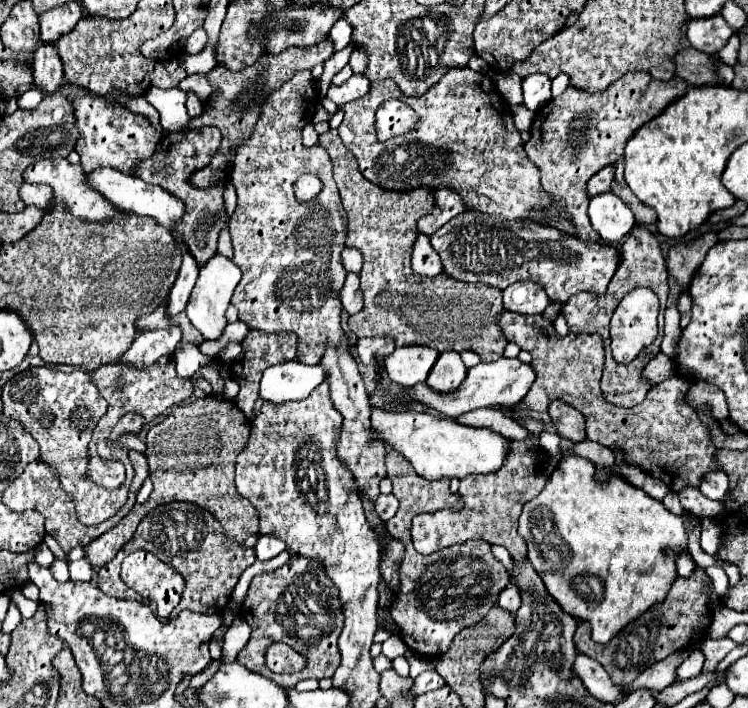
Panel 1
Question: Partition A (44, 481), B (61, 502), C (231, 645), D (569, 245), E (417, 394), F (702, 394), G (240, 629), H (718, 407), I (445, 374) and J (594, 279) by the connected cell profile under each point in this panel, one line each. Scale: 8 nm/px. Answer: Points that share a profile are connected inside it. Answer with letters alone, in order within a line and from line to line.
A B
C G
D J
E
F H
I

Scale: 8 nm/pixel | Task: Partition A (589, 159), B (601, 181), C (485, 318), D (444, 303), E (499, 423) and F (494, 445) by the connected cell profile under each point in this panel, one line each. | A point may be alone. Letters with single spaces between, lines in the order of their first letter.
A
B
C D
E
F

